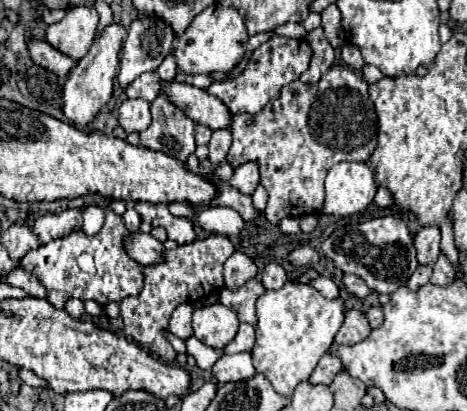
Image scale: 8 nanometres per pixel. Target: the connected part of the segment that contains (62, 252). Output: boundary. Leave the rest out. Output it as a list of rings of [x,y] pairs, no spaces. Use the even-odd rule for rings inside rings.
[[[104,207],[104,225],[102,225],[102,229],[100,229],[96,235],[88,237],[82,229],[80,229],[80,231],[72,231],[68,237],[60,237],[60,239],[56,239],[56,241],[50,241],[48,245],[40,245],[38,249],[28,251],[28,253],[20,259],[20,265],[22,265],[26,271],[34,273],[34,277],[44,285],[44,289],[46,289],[46,299],[48,299],[48,303],[54,305],[56,309],[64,309],[66,301],[72,299],[72,297],[82,299],[82,301],[92,299],[92,301],[96,301],[96,303],[100,303],[100,305],[108,305],[108,303],[112,303],[112,301],[120,303],[120,301],[126,299],[126,297],[136,297],[136,293],[140,293],[140,289],[142,289],[142,285],[144,285],[144,281],[142,281],[142,267],[140,267],[134,259],[130,259],[130,257],[126,255],[124,247],[122,247],[122,241],[126,239],[126,235],[128,235],[128,229],[124,227],[122,217],[116,215],[110,207]],[[79,257],[86,259],[86,265],[88,265],[88,259],[94,259],[94,267],[96,267],[94,273],[86,273],[85,270],[80,268],[80,262],[78,262]]]

